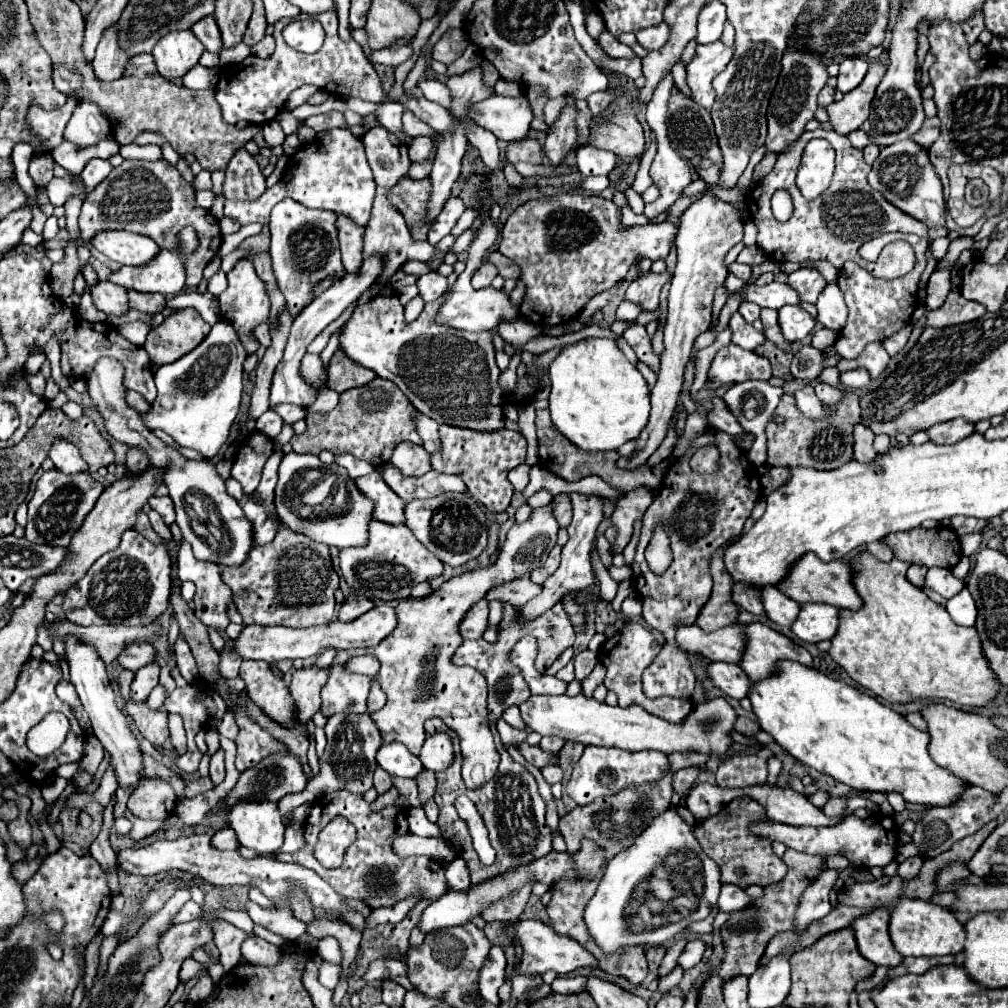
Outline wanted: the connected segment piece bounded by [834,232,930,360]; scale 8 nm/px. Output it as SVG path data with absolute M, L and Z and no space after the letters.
M882 234L880 238L874 238L870 242L866 242L858 254L860 256L878 256L880 250L888 244L888 242L894 242L894 240L906 240L912 244L914 248L914 254L916 254L916 266L910 274L902 276L902 278L894 278L894 280L880 280L880 278L874 278L870 276L870 272L864 272L864 268L860 268L856 262L846 262L844 268L840 270L838 274L838 286L844 294L844 302L850 310L850 316L848 316L848 324L846 328L838 334L838 340L834 344L834 350L852 360L852 358L858 358L858 354L864 350L866 344L870 342L876 342L876 340L886 340L888 336L892 336L894 332L902 330L906 324L910 324L910 316L912 312L916 310L916 292L918 292L918 278L926 266L926 258L924 258L924 252L928 250L930 246L930 238L920 238L916 234Z

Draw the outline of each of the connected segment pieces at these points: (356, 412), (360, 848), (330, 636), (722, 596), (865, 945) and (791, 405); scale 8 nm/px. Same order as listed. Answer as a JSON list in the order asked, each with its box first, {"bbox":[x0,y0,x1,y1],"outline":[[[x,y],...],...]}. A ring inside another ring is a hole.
[{"bbox":[290,378,422,468],"outline":[[[374,378],[366,386],[350,388],[346,392],[342,392],[340,402],[332,412],[326,412],[326,414],[308,412],[306,414],[306,432],[300,434],[300,436],[294,436],[290,440],[290,444],[292,444],[292,450],[298,454],[320,454],[322,450],[330,450],[332,454],[348,452],[348,454],[352,454],[360,460],[370,462],[376,468],[376,466],[382,466],[382,464],[388,462],[396,444],[400,444],[400,442],[422,444],[420,436],[416,432],[416,426],[414,426],[414,414],[416,414],[414,406],[410,406],[406,396],[398,390],[398,386],[394,382],[384,380],[384,378]]]},{"bbox":[276,790,448,908],"outline":[[[338,790],[338,792],[330,792],[326,796],[320,796],[312,804],[310,816],[306,820],[308,820],[304,826],[306,846],[294,854],[280,854],[276,858],[280,862],[294,862],[294,864],[300,864],[306,868],[314,868],[314,872],[318,876],[322,876],[344,898],[358,898],[364,904],[368,904],[370,908],[382,908],[382,906],[394,906],[398,900],[408,898],[408,894],[412,894],[412,890],[424,888],[424,898],[438,898],[448,890],[446,878],[444,878],[444,866],[440,862],[434,862],[426,856],[412,856],[412,858],[402,860],[394,854],[392,840],[394,840],[394,836],[400,834],[398,828],[408,828],[406,814],[396,806],[386,806],[382,812],[372,812],[370,804],[362,798],[362,794]],[[334,816],[344,816],[348,822],[352,822],[356,826],[356,830],[360,834],[358,834],[356,842],[348,848],[342,866],[338,866],[336,870],[328,870],[314,860],[312,848],[318,840],[320,830]]]},{"bbox":[234,606,398,662],"outline":[[[376,606],[370,612],[362,614],[352,622],[330,622],[326,626],[310,626],[310,628],[286,628],[286,626],[244,626],[240,638],[234,642],[234,650],[244,660],[264,660],[264,662],[278,662],[284,658],[312,658],[318,656],[320,650],[334,648],[334,650],[348,650],[348,648],[370,648],[378,646],[398,624],[396,610],[390,606]]]},{"bbox":[698,536,740,632],"outline":[[[740,536],[736,538],[730,538],[722,548],[718,548],[712,558],[710,558],[710,574],[712,574],[713,588],[712,596],[710,600],[706,602],[704,610],[700,610],[700,616],[698,616],[698,626],[704,630],[704,632],[714,632],[718,628],[724,628],[728,624],[734,624],[736,622],[736,616],[738,616],[738,608],[736,604],[732,602],[732,580],[730,580],[730,574],[726,572],[724,568],[724,562],[722,562],[722,556],[724,556],[724,550],[734,544]]]},{"bbox":[852,908,904,966],"outline":[[[876,908],[872,914],[852,922],[860,954],[876,966],[898,966],[904,960],[892,946],[888,920],[890,912],[884,908]]]},{"bbox":[766,390,860,470],"outline":[[[852,390],[846,392],[846,396],[838,404],[828,406],[828,410],[832,414],[826,418],[820,418],[820,420],[806,418],[796,408],[794,396],[784,394],[784,398],[780,398],[776,414],[784,416],[786,422],[784,424],[768,422],[768,426],[766,426],[768,464],[786,466],[786,468],[804,466],[804,468],[814,468],[814,470],[834,470],[834,468],[840,468],[846,462],[850,462],[852,460],[852,446],[854,446],[852,428],[854,428],[854,424],[860,422],[858,392],[852,392]],[[804,436],[808,436],[808,438],[804,438]]]}]

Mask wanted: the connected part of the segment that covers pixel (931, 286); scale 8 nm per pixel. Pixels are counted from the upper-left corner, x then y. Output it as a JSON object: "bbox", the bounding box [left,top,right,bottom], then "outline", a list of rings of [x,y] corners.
{"bbox":[924,270,950,310],"outline":[[[936,270],[928,280],[926,298],[924,298],[926,308],[928,310],[940,308],[948,296],[948,292],[950,292],[950,270]]]}

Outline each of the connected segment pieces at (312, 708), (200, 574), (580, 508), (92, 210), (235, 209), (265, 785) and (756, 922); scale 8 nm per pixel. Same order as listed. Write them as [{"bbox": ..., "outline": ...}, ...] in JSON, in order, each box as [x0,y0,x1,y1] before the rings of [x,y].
[{"bbox":[290,664,330,722],"outline":[[[316,664],[308,668],[300,668],[292,676],[290,692],[298,706],[298,718],[302,722],[308,722],[318,710],[320,710],[320,690],[324,688],[328,680],[330,668],[318,668]]]},{"bbox":[178,542,232,630],"outline":[[[182,542],[178,554],[178,578],[190,580],[196,584],[194,614],[212,630],[226,630],[230,624],[226,616],[226,604],[232,598],[232,592],[220,578],[220,570],[212,562],[200,562],[194,558],[188,542]]]},{"bbox":[518,494,602,622],"outline":[[[570,494],[570,498],[572,498],[572,506],[574,506],[574,518],[572,518],[572,524],[568,526],[570,540],[562,548],[562,564],[544,582],[542,592],[536,598],[532,598],[530,602],[526,602],[524,606],[518,608],[518,616],[524,622],[542,616],[546,610],[550,610],[554,604],[558,604],[568,592],[572,592],[572,590],[586,590],[592,584],[592,580],[594,580],[592,564],[590,564],[590,548],[592,548],[592,542],[594,542],[596,528],[602,522],[602,500],[598,496],[586,496],[586,494]]]},{"bbox":[80,160,222,286],"outline":[[[124,160],[118,168],[110,172],[110,176],[102,182],[102,186],[96,186],[96,190],[88,194],[80,212],[80,232],[82,232],[80,238],[84,244],[88,244],[98,232],[126,230],[150,236],[160,248],[176,250],[178,234],[184,226],[192,226],[200,240],[198,248],[184,260],[186,286],[198,286],[198,282],[202,280],[204,266],[212,260],[212,256],[218,254],[222,242],[220,226],[210,212],[196,205],[194,188],[166,160],[158,162]]]},{"bbox":[224,130,376,226],"outline":[[[328,130],[316,142],[302,146],[290,158],[290,170],[282,176],[282,180],[266,190],[256,202],[224,202],[224,216],[240,222],[240,226],[258,222],[266,226],[270,222],[270,210],[284,198],[294,198],[306,208],[322,208],[332,210],[350,218],[354,224],[364,226],[370,216],[372,200],[374,200],[376,184],[372,178],[372,170],[368,166],[364,146],[356,140],[350,130]]]},{"bbox":[210,752,306,828],"outline":[[[290,752],[288,754],[270,754],[258,766],[242,772],[238,784],[234,786],[234,790],[226,798],[226,808],[220,810],[220,812],[212,812],[210,814],[212,826],[218,828],[218,826],[222,826],[228,820],[230,802],[236,802],[240,798],[272,798],[272,800],[280,800],[286,794],[296,794],[296,792],[302,792],[304,788],[306,788],[306,776],[302,772],[302,766],[300,766],[298,758],[294,754],[290,754]]]},{"bbox":[718,850,824,982],"outline":[[[786,850],[784,858],[782,858],[788,866],[788,874],[784,876],[784,880],[766,886],[764,888],[764,898],[756,900],[748,910],[742,912],[732,912],[732,918],[722,926],[722,938],[724,944],[728,944],[726,956],[718,968],[718,976],[720,980],[728,982],[736,976],[752,976],[760,964],[760,958],[768,946],[768,942],[778,934],[778,932],[786,932],[792,930],[792,922],[794,922],[794,912],[800,900],[800,894],[806,890],[806,886],[818,876],[820,872],[820,864],[824,862],[822,858],[810,856],[810,854],[800,854],[796,850]]]}]

